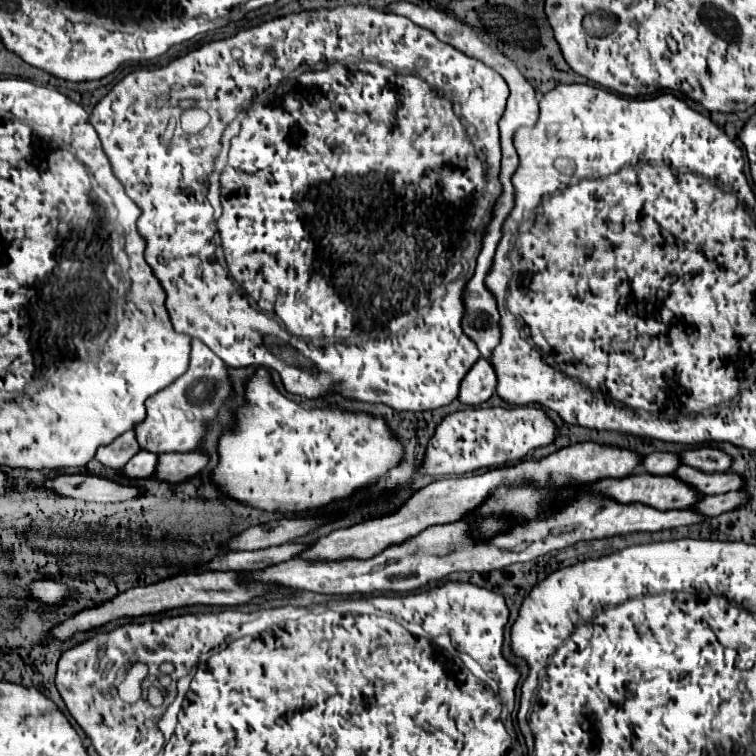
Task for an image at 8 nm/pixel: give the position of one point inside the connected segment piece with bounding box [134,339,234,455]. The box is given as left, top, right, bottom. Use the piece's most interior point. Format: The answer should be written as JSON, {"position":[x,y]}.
{"position":[178,417]}

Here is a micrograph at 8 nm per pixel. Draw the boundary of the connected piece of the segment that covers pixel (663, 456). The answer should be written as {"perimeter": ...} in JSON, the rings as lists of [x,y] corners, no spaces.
{"perimeter":[[[652,453],[652,455],[646,455],[646,461],[642,461],[644,471],[658,473],[658,475],[674,473],[680,465],[682,465],[682,459],[678,453]]]}

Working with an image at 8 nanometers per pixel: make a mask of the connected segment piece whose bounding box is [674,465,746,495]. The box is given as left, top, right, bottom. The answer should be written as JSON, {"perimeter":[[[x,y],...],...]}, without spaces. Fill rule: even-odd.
{"perimeter":[[[682,465],[682,469],[678,469],[678,473],[674,473],[674,475],[682,477],[684,481],[690,481],[690,485],[694,485],[694,489],[702,489],[702,493],[706,493],[706,495],[726,493],[726,491],[746,487],[746,481],[742,481],[744,477],[734,471],[702,473],[700,469],[694,469],[690,465]]]}

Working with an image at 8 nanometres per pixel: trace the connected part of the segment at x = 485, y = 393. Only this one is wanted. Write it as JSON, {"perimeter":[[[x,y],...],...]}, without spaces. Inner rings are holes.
{"perimeter":[[[480,357],[480,361],[466,373],[460,385],[460,401],[470,407],[478,407],[480,403],[486,403],[494,391],[496,391],[496,371],[490,365],[490,359]]]}

